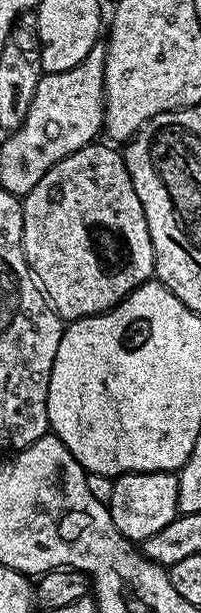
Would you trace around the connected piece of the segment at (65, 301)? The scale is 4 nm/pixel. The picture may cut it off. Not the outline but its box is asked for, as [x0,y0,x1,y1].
[22,145,155,320]

